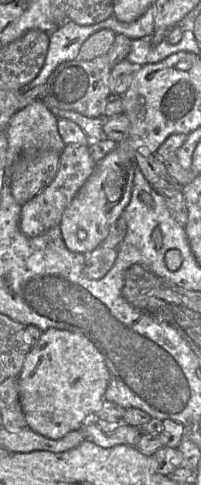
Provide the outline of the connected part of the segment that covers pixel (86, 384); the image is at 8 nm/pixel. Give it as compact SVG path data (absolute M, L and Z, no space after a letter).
M49 328L32 346L18 378L28 427L44 437L58 440L82 428L87 416L101 409L110 373L103 355L86 336Z

